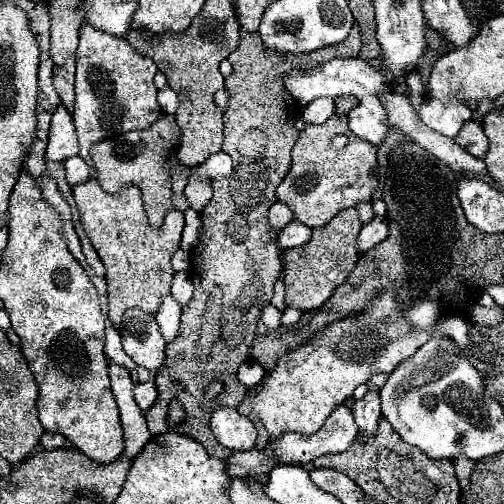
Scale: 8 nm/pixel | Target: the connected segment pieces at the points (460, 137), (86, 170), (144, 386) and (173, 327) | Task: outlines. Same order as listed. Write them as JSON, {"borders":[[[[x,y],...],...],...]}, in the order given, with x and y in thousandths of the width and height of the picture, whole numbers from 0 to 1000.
{"borders":[[[[933,236],[933,240],[925,240],[921,244],[921,252],[909,260],[909,268],[901,272],[901,280],[917,292],[917,296],[925,296],[933,308],[940,308],[940,312],[960,312],[960,304],[968,300],[968,272],[960,268],[960,260],[956,260],[956,248],[948,244],[948,240],[940,240],[940,236]]],[[[159,308],[139,312],[135,319],[127,319],[127,327],[131,327],[131,355],[135,355],[139,371],[171,363],[171,355],[179,351],[179,331],[167,323],[167,315]]],[[[290,756],[290,760],[270,760],[266,764],[266,792],[270,792],[270,800],[274,800],[274,808],[282,815],[290,815],[306,800],[310,784],[313,780],[310,780],[310,768],[306,768],[306,756]]],[[[341,585],[321,593],[321,605],[310,621],[313,649],[317,649],[329,677],[341,677],[349,669],[349,657],[353,657],[353,645],[357,645],[357,605],[349,597],[341,597],[337,589]]]]}

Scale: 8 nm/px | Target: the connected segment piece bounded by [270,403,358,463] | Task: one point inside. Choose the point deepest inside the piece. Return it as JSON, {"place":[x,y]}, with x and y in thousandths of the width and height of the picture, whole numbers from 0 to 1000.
{"place":[673,853]}

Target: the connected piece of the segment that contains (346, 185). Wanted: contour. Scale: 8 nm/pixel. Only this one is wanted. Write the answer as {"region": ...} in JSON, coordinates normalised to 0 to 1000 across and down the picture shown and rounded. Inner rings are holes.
{"region":[[[659,228],[639,248],[607,248],[579,300],[579,331],[548,375],[548,391],[567,403],[591,438],[611,450],[647,446],[679,415],[702,411],[714,399],[734,399],[750,371],[738,339],[746,331],[746,292],[690,256],[690,236]],[[687,268],[688,284],[669,270]]]}

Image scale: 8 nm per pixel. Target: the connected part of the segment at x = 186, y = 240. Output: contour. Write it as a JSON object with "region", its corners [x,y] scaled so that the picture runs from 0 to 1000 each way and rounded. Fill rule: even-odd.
{"region":[[[369,415],[365,427],[369,427],[369,446],[361,458],[361,494],[377,498],[397,474],[397,427],[381,415]]]}

